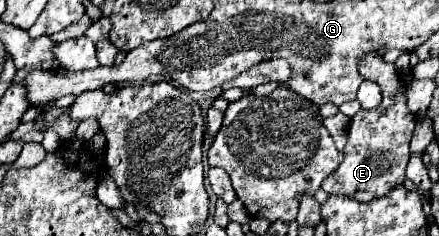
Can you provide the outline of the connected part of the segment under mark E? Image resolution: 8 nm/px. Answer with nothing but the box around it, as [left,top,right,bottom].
[322,53,418,201]

